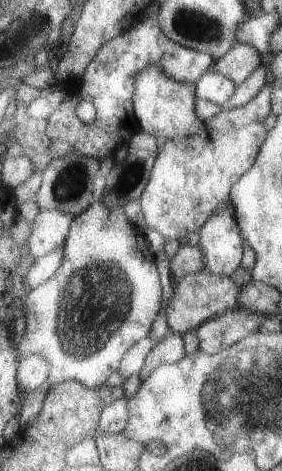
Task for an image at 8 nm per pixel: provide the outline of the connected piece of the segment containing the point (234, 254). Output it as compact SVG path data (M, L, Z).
M225 203L200 231L206 268L210 274L232 276L241 270L244 259L244 241L237 209Z

